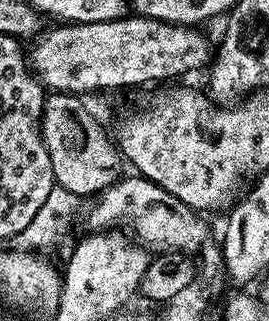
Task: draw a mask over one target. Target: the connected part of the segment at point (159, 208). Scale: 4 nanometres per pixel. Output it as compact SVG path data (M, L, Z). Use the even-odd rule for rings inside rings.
M137 173L131 176L131 179L117 179L110 187L103 188L93 200L95 203L90 211L91 228L129 229L136 236L137 242L147 249L157 249L159 252L181 251L187 256L196 256L200 264L201 278L207 284L223 281L222 248L217 242L210 240L210 231L202 220L205 218L184 205L184 201L172 197L172 193L168 193L160 185L142 178Z

